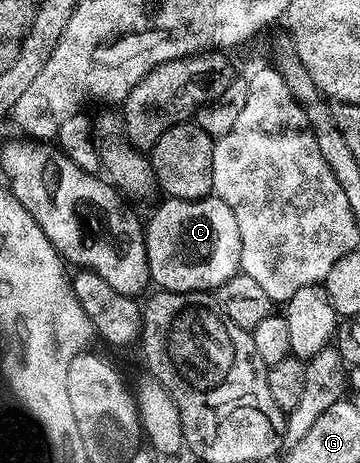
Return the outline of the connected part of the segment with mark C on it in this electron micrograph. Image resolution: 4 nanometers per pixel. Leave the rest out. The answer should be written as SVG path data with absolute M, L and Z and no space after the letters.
M215 195L207 197L199 197L196 201L183 201L177 197L164 199L164 202L157 207L152 213L152 218L146 221L143 226L144 231L144 251L148 258L148 276L151 284L157 290L165 293L184 293L184 285L202 285L206 291L215 291L222 283L226 283L231 277L235 277L241 272L240 256L242 255L242 239L238 235L238 219L234 219L234 211L230 211L230 207L226 207L226 203L222 203L222 199L218 199Z

